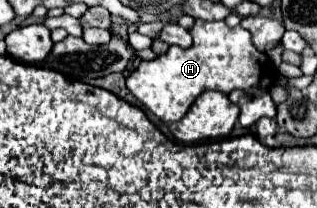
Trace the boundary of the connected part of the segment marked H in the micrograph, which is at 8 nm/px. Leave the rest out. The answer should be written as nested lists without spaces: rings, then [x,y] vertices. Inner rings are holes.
[[[197,19],[191,37],[191,49],[171,45],[169,51],[155,61],[141,61],[139,69],[127,77],[127,89],[161,121],[179,121],[203,91],[215,89],[227,95],[233,89],[249,89],[255,85],[269,87],[273,83],[275,69],[269,57],[251,45],[251,35],[241,25],[227,27],[225,21]]]

